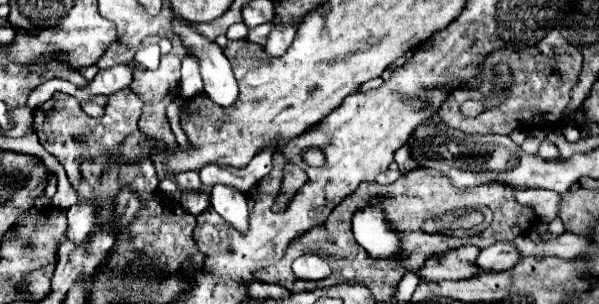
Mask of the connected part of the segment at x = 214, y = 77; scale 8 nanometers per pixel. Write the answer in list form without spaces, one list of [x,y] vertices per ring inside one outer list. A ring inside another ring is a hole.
[[[174,26],[186,46],[190,46],[190,54],[200,56],[200,72],[204,80],[203,90],[216,104],[224,110],[232,108],[238,100],[238,84],[232,72],[232,66],[220,46],[216,42],[202,40],[198,32],[192,32],[188,26]]]

